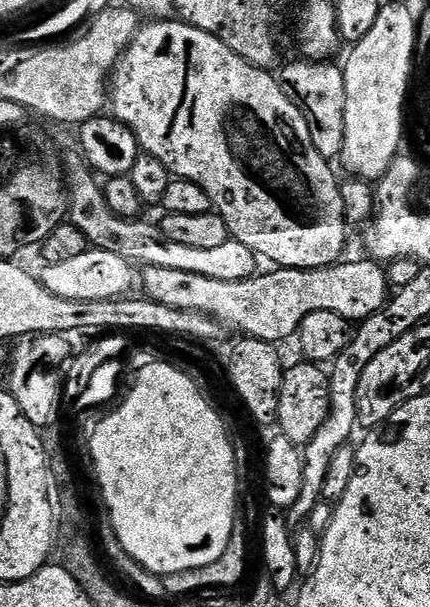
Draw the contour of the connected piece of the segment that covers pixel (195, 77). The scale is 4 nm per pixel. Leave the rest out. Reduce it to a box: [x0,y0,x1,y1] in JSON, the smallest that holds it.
[108,18,348,268]

